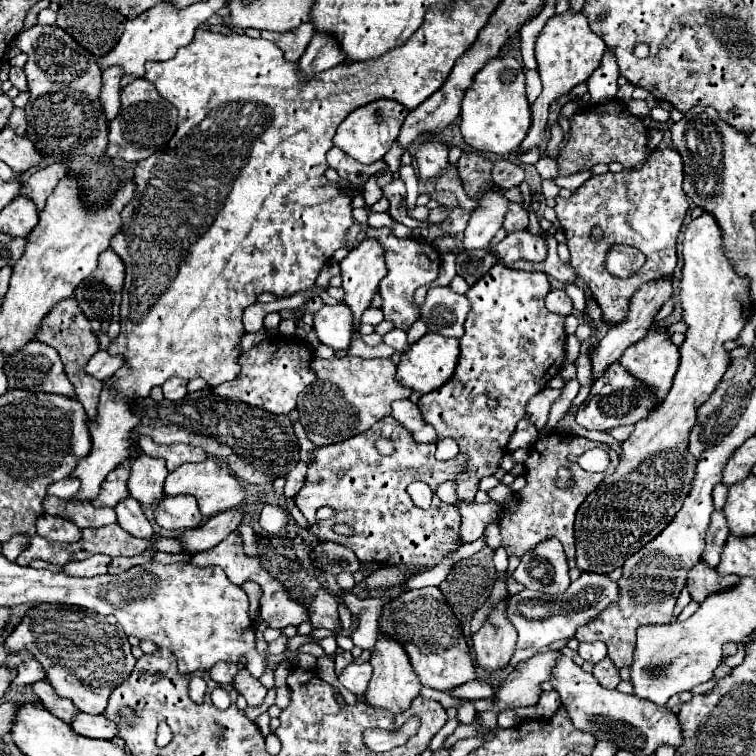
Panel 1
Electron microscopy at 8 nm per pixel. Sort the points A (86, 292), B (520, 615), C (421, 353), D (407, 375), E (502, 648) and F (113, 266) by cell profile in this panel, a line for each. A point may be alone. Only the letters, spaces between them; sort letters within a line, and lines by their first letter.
A F
B
C D
E

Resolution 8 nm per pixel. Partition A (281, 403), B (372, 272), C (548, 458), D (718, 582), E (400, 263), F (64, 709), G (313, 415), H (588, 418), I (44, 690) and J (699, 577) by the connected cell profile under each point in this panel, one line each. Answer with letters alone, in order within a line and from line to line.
A
B
C
D J
E
F I
G
H

